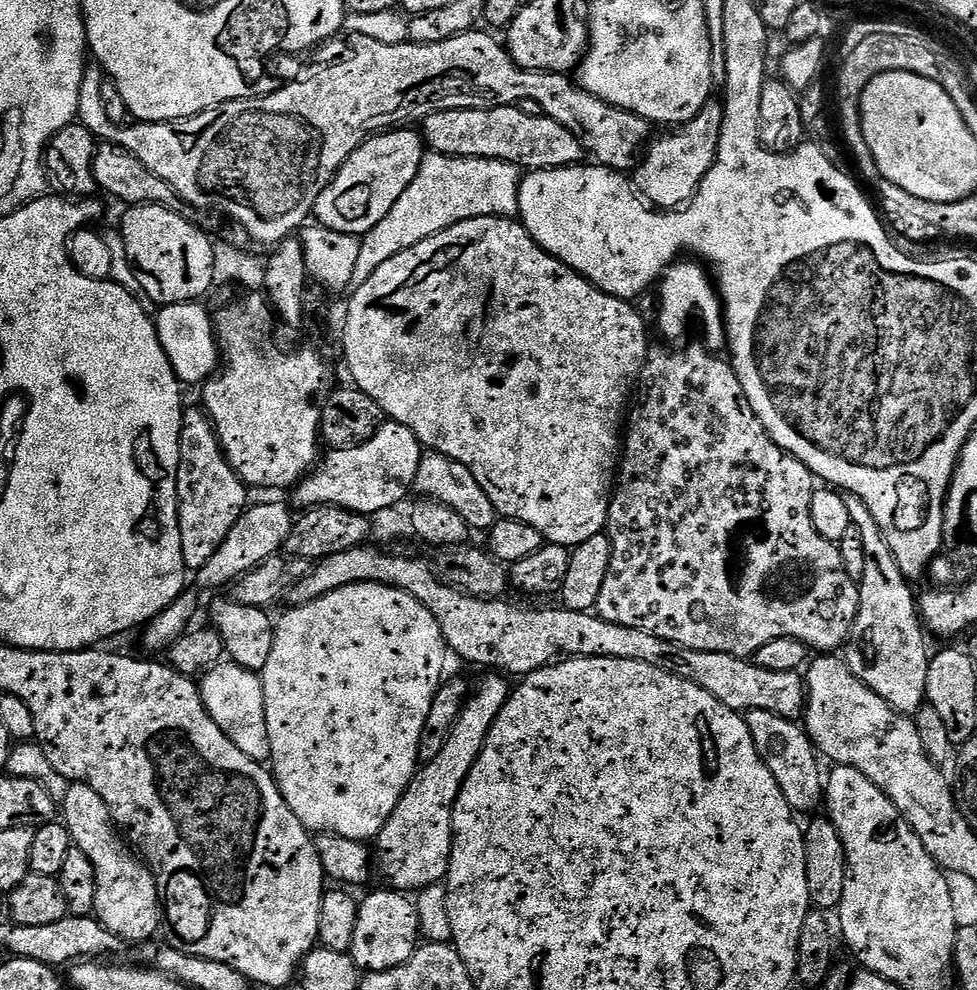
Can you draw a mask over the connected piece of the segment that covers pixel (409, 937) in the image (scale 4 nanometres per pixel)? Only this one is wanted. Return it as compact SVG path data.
M387 891L372 892L358 904L356 930L350 941L350 954L364 972L381 972L394 966L402 966L402 962L415 954L422 936L415 903L403 892Z

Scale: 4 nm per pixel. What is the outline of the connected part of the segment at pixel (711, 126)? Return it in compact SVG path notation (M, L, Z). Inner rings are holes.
M713 98L690 123L669 131L672 132L669 136L658 136L647 145L635 169L634 184L649 205L660 210L679 210L691 201L716 161L725 115L723 103Z

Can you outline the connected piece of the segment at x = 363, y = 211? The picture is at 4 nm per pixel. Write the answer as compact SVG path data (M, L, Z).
M404 126L399 130L384 130L373 134L358 146L358 150L354 150L354 154L350 154L350 158L346 158L346 162L336 172L336 177L326 186L326 190L322 190L316 203L314 216L320 226L338 231L339 234L361 238L389 214L398 198L402 197L406 188L414 182L426 155L423 135L419 131L411 132L410 129L411 127Z

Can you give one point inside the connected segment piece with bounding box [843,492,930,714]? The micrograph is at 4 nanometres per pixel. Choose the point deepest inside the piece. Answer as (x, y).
(887, 650)

